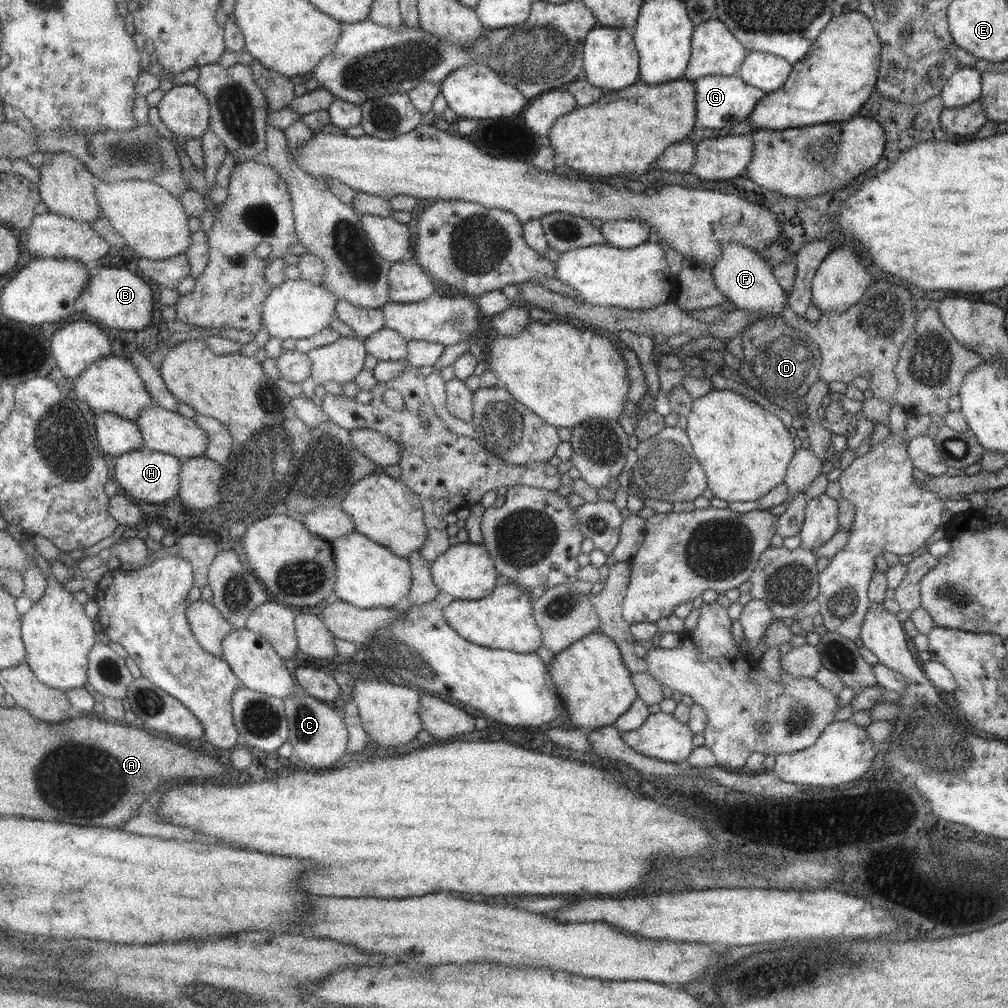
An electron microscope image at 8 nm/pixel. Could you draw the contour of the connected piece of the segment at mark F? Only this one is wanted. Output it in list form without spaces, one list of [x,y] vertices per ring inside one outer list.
[[[725,242],[721,245],[721,257],[711,267],[711,280],[718,292],[724,294],[734,308],[763,313],[763,315],[777,315],[788,307],[788,293],[777,284],[771,269],[765,265],[759,253],[737,245],[737,242]]]

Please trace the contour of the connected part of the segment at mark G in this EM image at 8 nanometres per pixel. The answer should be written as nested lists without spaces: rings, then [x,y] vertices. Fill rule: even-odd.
[[[721,74],[702,76],[692,81],[695,85],[695,131],[703,128],[733,128],[745,124],[753,107],[764,95],[762,90],[745,84],[737,75]]]

